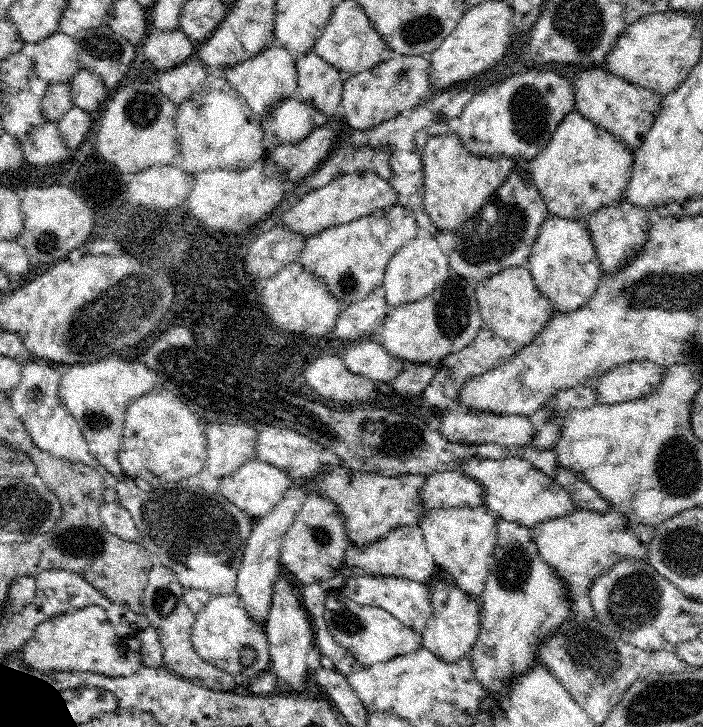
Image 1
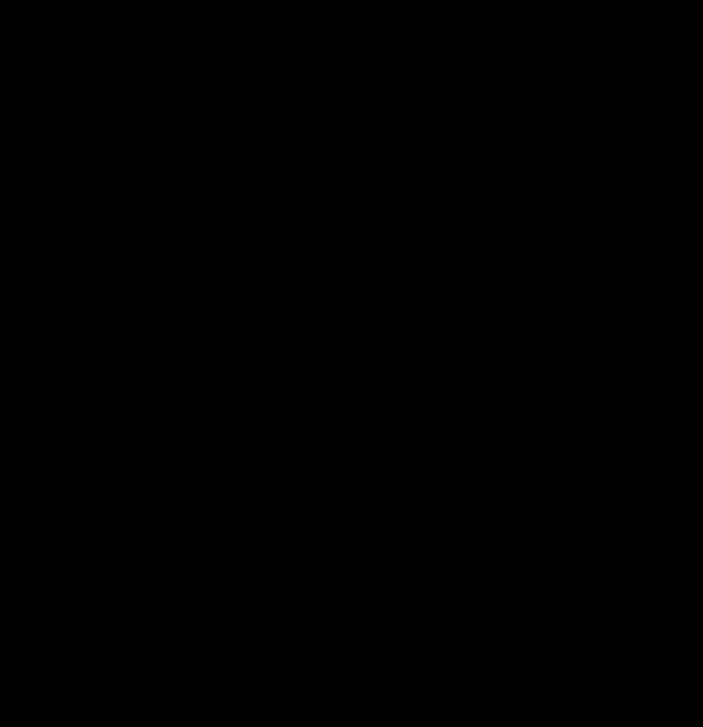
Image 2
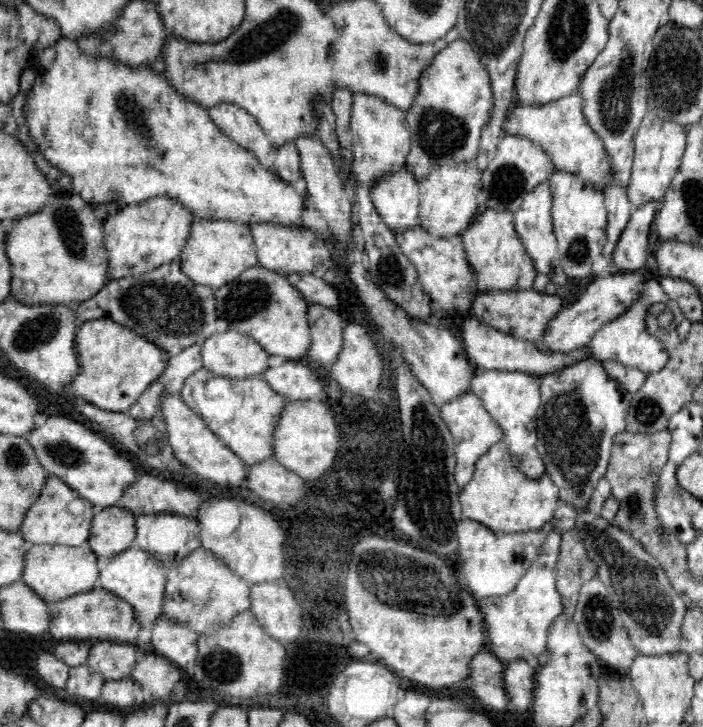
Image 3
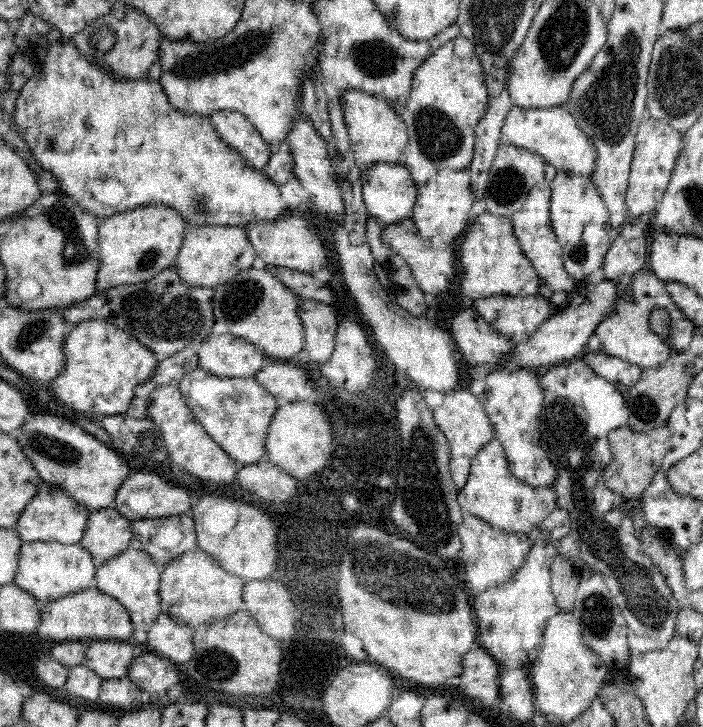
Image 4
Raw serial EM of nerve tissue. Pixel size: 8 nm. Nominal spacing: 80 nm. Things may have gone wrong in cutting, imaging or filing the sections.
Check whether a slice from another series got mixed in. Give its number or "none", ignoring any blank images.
none

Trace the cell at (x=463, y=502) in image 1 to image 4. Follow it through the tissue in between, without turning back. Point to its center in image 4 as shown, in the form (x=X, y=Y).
(x=389, y=193)

